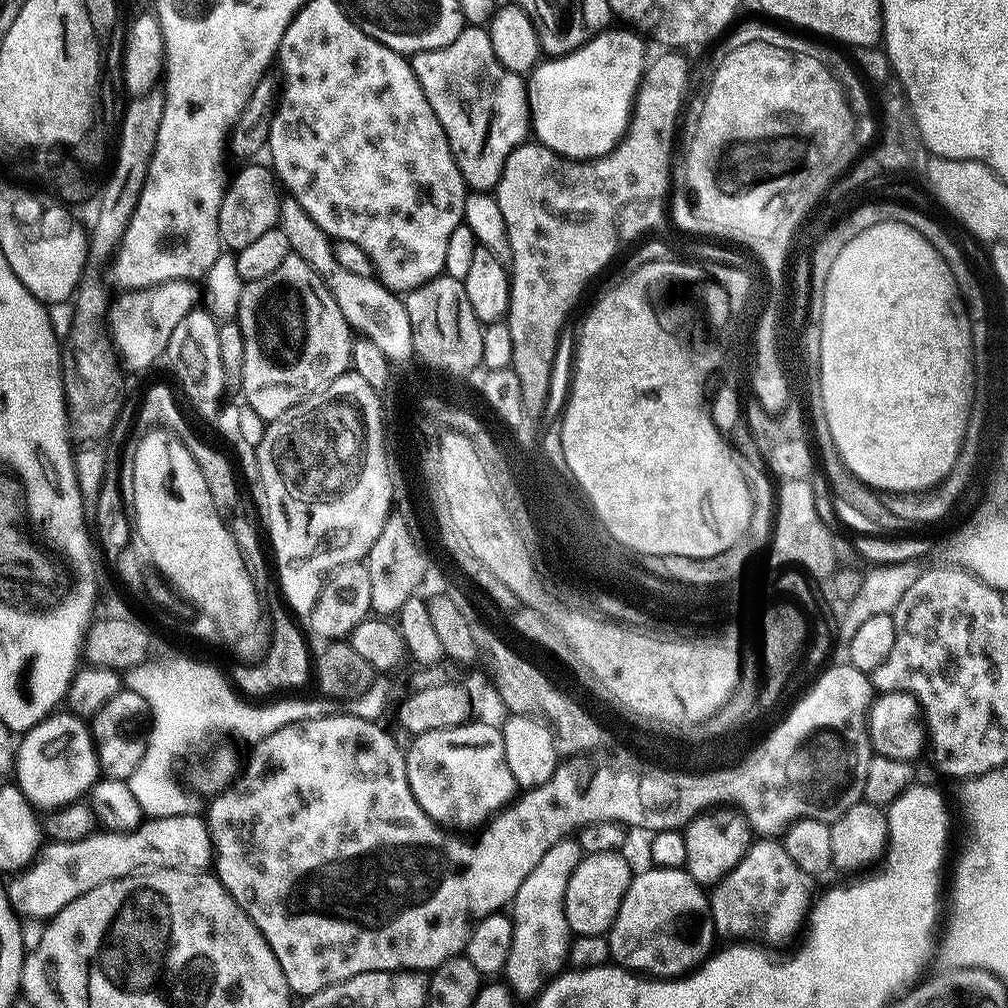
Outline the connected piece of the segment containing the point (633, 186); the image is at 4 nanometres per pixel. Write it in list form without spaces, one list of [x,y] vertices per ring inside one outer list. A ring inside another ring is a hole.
[[[676,50],[661,51],[656,61],[649,63],[632,102],[632,112],[627,131],[617,141],[616,147],[604,156],[592,159],[569,159],[539,142],[519,144],[506,158],[494,195],[498,210],[506,222],[510,238],[512,263],[510,283],[512,296],[508,300],[507,324],[513,342],[512,371],[518,376],[521,387],[521,406],[525,417],[540,416],[548,404],[548,391],[552,388],[552,367],[556,364],[556,347],[560,344],[560,331],[564,319],[572,312],[576,299],[584,287],[607,266],[616,252],[616,214],[624,203],[635,199],[661,199],[668,188],[668,155],[672,152],[672,139],[676,136],[676,119],[688,92],[687,55]]]

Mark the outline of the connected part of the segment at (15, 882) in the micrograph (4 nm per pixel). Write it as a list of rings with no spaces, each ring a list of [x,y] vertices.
[[[203,815],[148,818],[133,832],[98,830],[78,842],[48,842],[36,859],[6,885],[13,912],[36,922],[57,916],[74,898],[111,880],[133,875],[144,869],[177,868],[203,872],[214,864],[212,834]]]

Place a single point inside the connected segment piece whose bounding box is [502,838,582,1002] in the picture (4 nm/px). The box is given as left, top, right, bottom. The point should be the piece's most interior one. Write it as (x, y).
(542, 935)

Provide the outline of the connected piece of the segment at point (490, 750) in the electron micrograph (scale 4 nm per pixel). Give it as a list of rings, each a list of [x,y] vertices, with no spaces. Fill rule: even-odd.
[[[469,722],[412,736],[404,761],[408,785],[422,810],[445,830],[487,825],[517,799],[518,789],[506,766],[504,733],[492,724]]]

